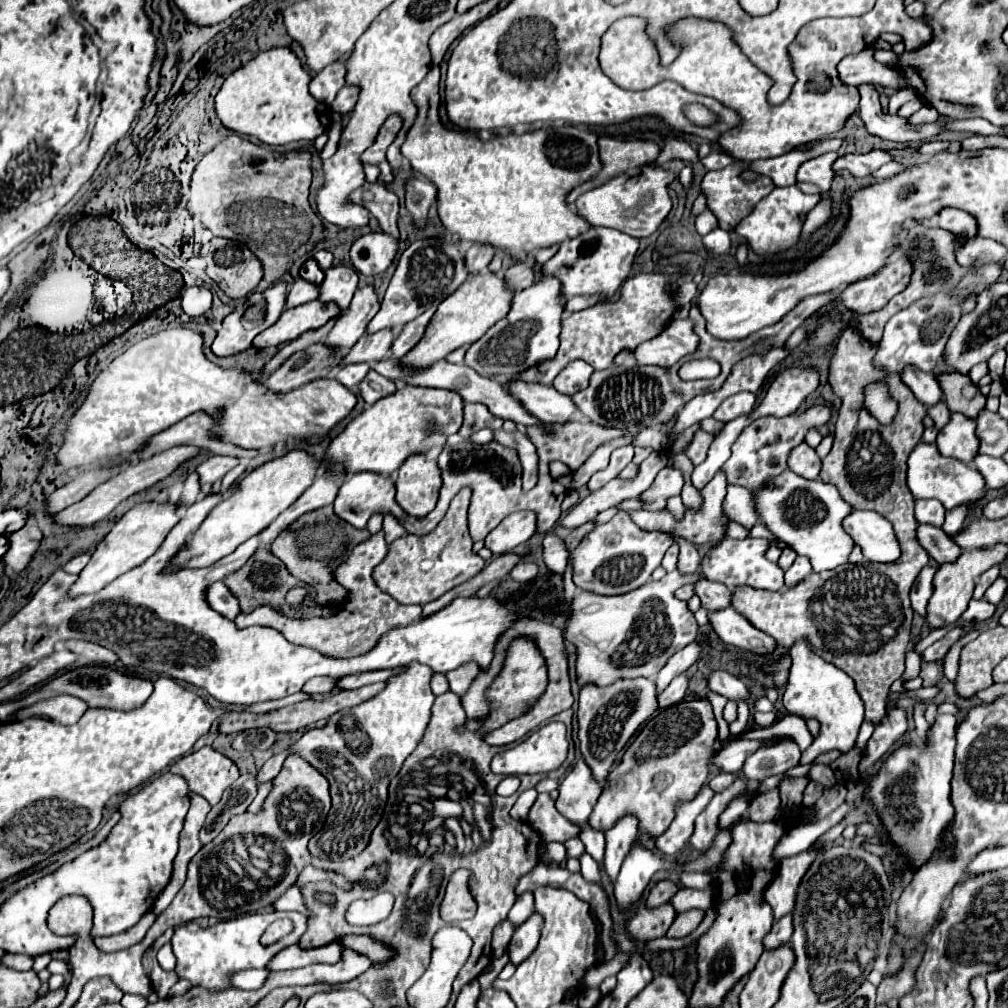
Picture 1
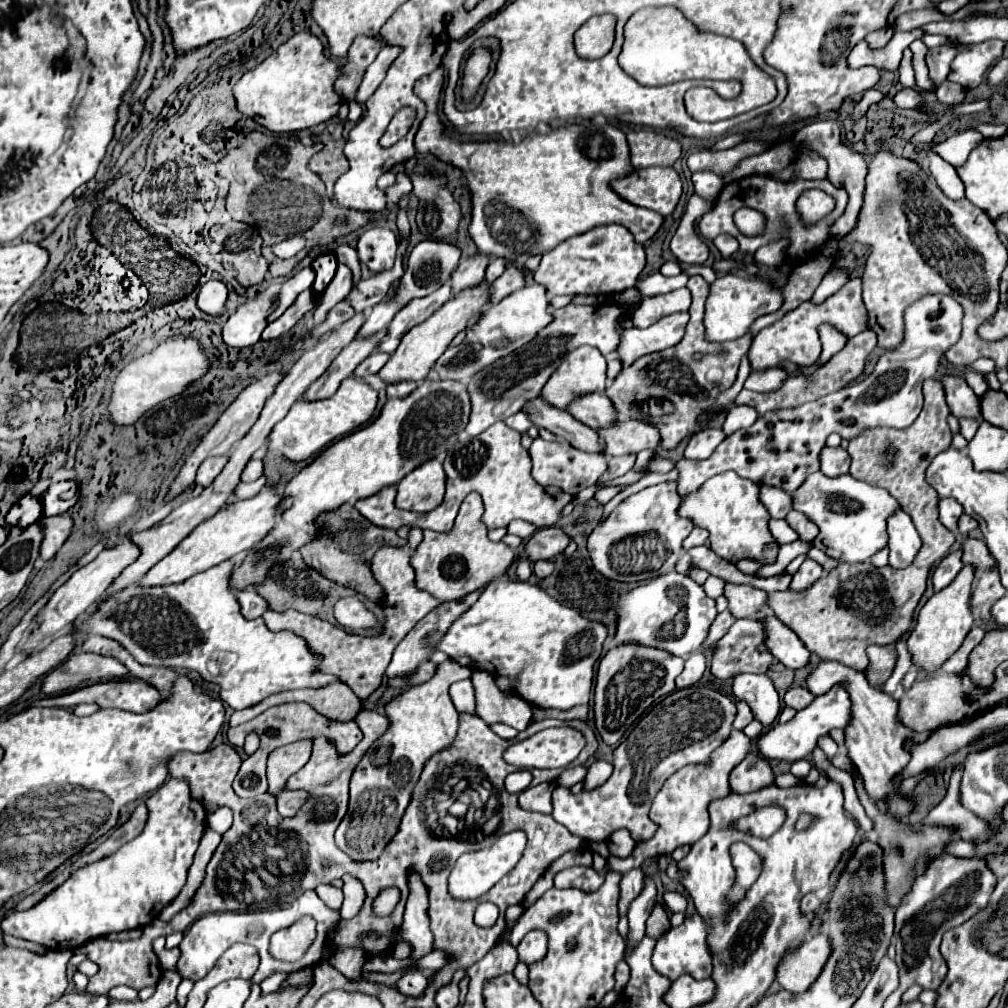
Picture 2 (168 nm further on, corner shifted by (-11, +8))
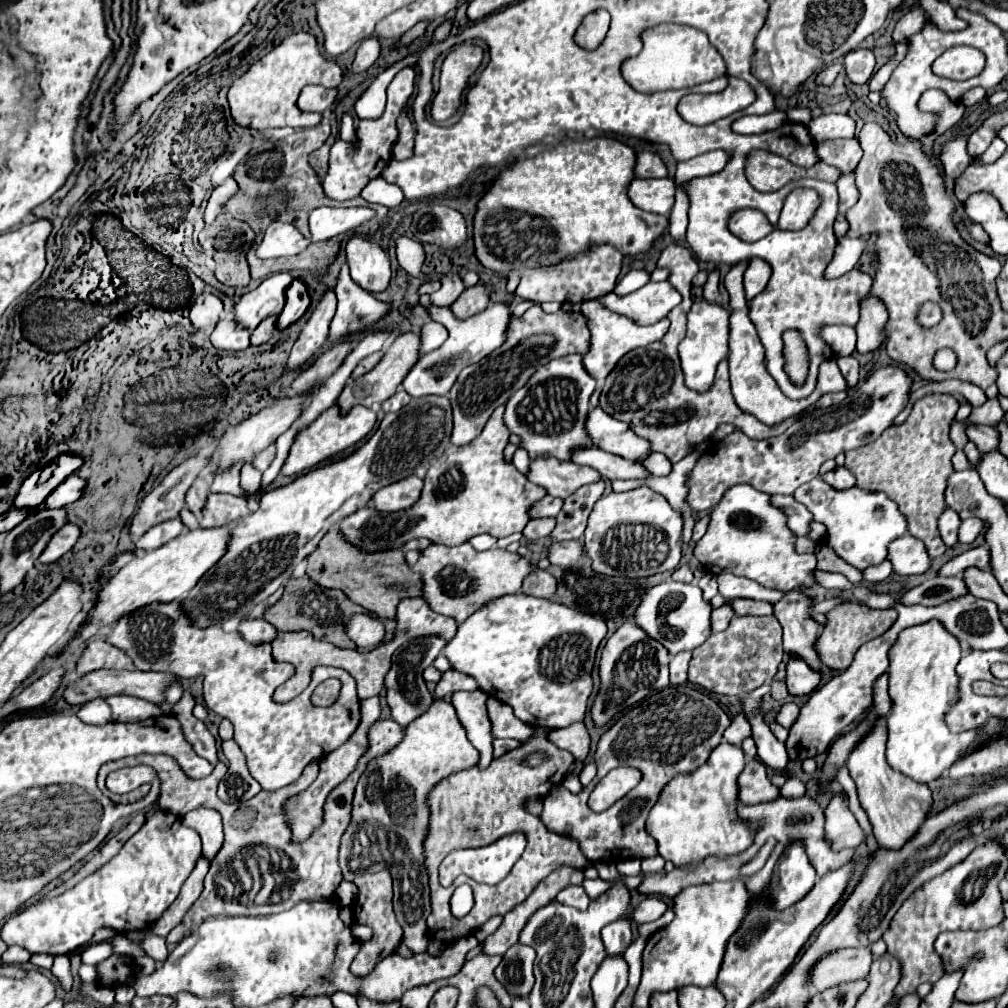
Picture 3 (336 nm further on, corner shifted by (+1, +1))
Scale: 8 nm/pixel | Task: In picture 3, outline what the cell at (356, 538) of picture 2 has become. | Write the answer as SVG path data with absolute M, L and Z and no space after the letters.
M334 527L324 535L320 547L306 557L308 577L328 589L340 589L346 597L370 613L376 613L384 619L394 619L396 605L406 595L420 595L420 577L408 567L404 553L400 549L368 553L348 543L340 533L340 527Z

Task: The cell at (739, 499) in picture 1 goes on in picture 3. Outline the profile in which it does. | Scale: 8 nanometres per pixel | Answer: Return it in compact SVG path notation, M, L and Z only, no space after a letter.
M772 495L770 503L774 507L778 507L786 519L788 519L788 527L796 533L796 535L808 535L808 523L812 521L812 515L808 515L806 507L796 503L790 495Z

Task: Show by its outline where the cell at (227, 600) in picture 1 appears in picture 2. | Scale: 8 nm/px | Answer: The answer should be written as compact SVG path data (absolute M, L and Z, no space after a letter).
M248 588L248 590L240 592L238 602L242 606L242 616L248 618L248 620L260 618L268 610L268 602L264 598L260 598L254 588Z

